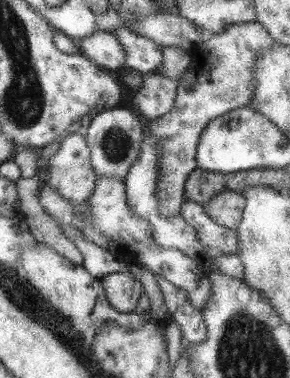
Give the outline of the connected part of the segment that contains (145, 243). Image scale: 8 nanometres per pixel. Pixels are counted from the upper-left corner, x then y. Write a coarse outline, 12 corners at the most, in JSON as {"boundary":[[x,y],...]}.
{"boundary":[[96,178],[88,220],[44,185],[58,223],[145,265],[203,309],[212,281],[196,259],[161,248],[128,206],[124,179]]}

